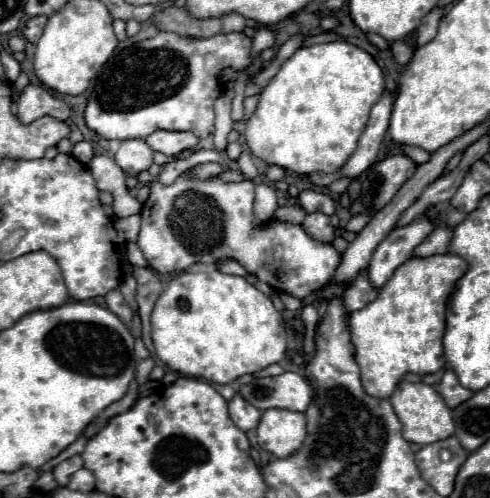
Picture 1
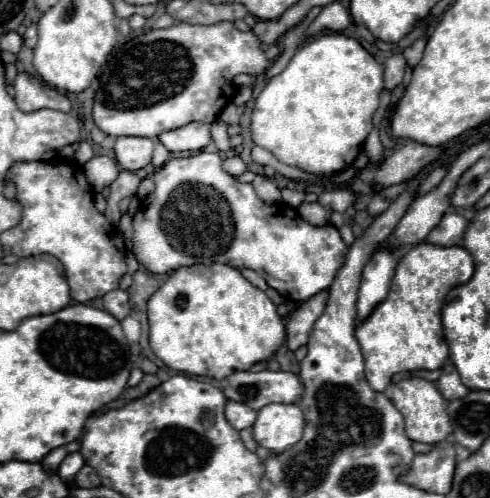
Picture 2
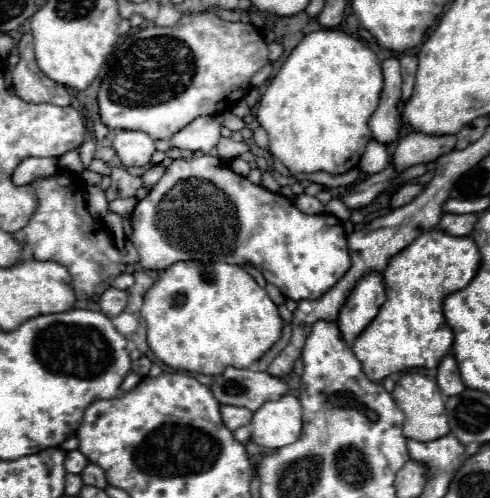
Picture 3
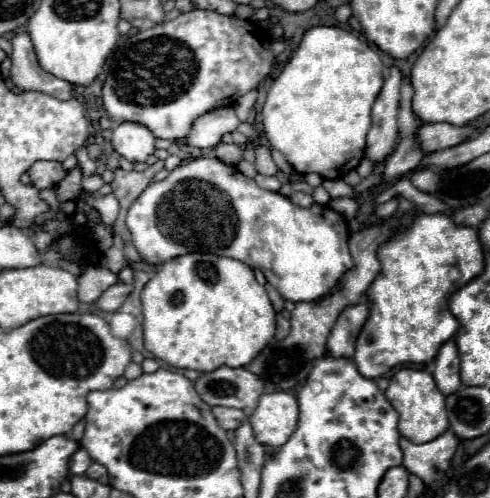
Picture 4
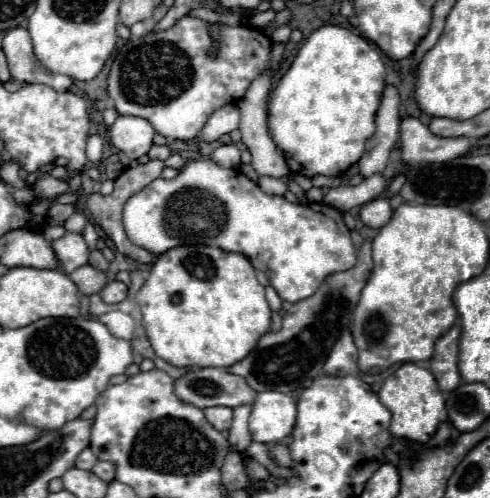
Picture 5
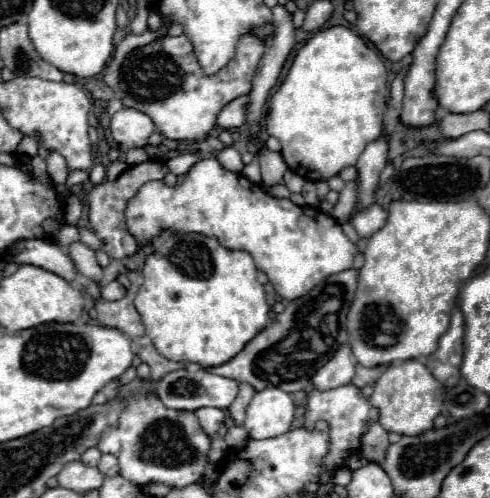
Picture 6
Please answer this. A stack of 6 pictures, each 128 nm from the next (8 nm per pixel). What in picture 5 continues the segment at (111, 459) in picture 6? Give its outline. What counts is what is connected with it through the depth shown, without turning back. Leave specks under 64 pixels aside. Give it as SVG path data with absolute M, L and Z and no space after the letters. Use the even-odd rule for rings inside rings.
M98 462L98 464L92 468L92 472L94 472L98 478L102 478L104 482L110 482L110 480L114 480L116 468L114 468L112 462Z

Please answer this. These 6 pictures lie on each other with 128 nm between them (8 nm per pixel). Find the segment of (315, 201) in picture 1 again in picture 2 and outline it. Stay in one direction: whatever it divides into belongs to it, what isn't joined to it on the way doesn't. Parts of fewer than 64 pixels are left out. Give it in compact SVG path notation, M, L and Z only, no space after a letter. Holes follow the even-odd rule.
M338 188L338 190L332 190L332 192L320 194L318 202L324 208L328 208L330 212L346 212L356 202L356 194L346 190L346 188Z

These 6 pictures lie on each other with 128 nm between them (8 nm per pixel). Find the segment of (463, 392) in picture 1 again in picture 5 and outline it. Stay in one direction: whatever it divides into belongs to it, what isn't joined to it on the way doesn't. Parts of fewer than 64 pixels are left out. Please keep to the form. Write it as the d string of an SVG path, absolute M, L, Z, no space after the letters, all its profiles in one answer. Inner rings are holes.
M452 326L434 348L434 356L430 358L430 372L434 374L438 386L444 392L450 392L460 384L460 372L458 372L458 340L460 340L460 328Z

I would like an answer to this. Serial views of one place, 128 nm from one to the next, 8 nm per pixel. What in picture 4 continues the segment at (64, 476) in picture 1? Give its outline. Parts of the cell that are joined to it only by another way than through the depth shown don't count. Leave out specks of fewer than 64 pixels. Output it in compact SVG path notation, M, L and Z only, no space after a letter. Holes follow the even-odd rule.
M84 448L76 450L70 462L70 472L72 474L84 474L88 470L88 466L92 464L92 458L88 456L88 452L84 452Z

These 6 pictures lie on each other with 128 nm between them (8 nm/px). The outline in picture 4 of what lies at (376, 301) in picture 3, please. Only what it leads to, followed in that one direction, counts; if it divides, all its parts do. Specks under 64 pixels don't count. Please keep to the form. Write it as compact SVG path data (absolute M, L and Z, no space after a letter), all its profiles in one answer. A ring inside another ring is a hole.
M360 302L356 306L346 308L338 316L338 320L332 328L332 334L328 338L328 354L334 358L352 360L356 336L360 334L360 328L362 328L366 318L368 318L368 304L366 302Z

